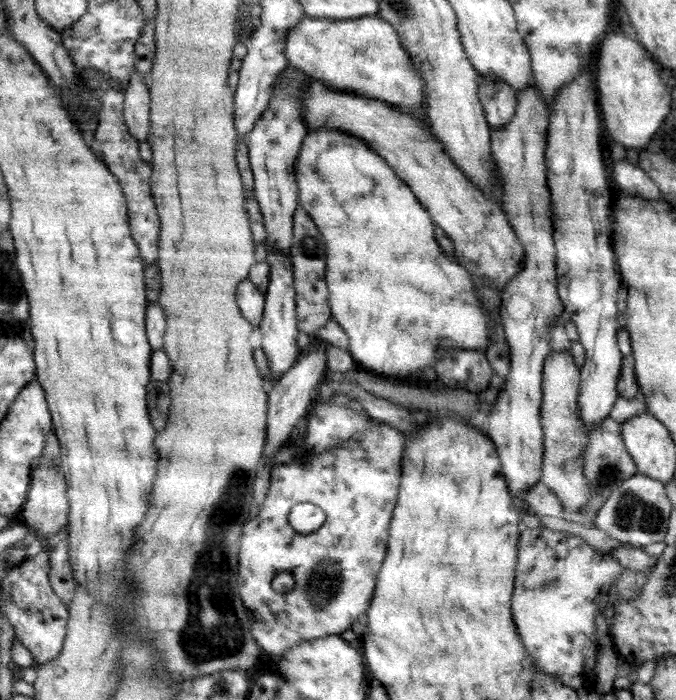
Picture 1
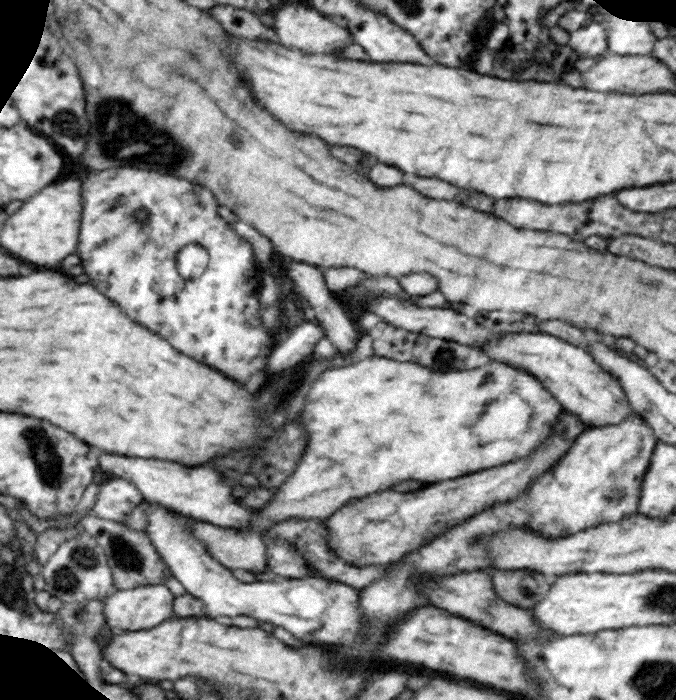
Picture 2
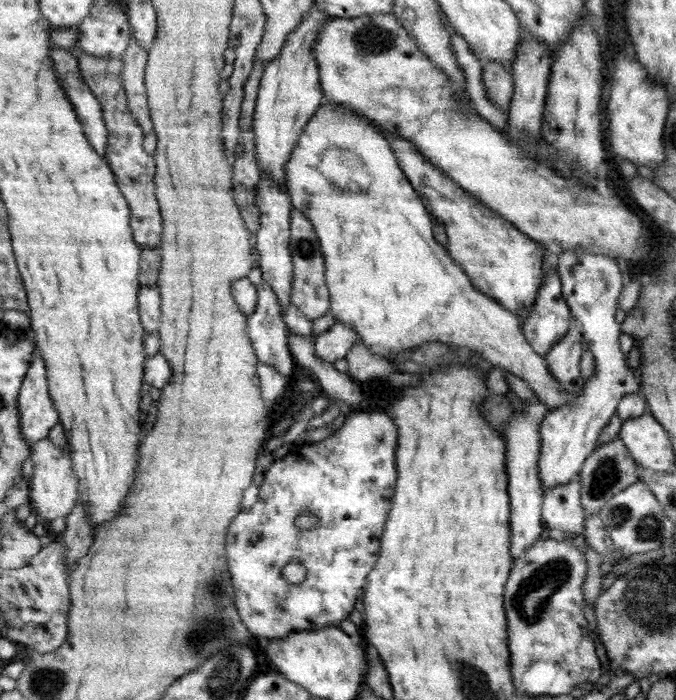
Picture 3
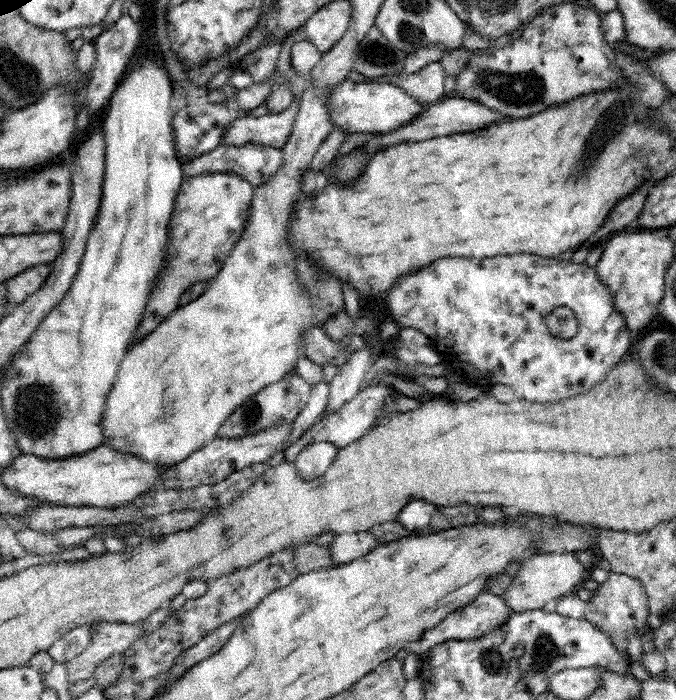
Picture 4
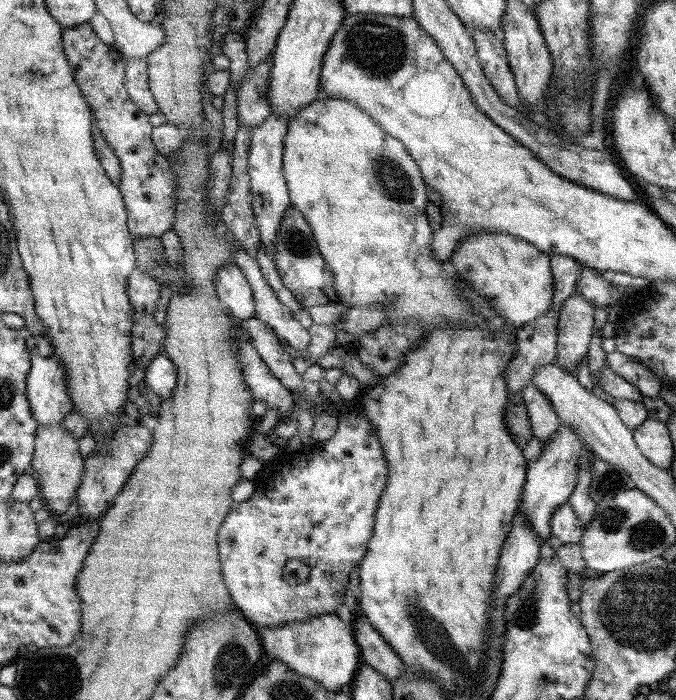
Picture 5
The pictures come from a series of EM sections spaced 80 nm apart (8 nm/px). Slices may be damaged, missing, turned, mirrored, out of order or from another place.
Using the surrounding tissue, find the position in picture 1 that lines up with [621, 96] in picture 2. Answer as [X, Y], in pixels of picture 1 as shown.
[0, 175]

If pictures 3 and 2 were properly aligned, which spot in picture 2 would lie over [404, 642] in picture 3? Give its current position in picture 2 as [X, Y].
[42, 308]

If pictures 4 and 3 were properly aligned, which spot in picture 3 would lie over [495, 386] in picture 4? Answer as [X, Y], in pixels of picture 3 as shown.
[255, 488]

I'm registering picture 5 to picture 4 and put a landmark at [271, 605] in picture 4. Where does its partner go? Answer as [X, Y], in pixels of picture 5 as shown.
[116, 207]

